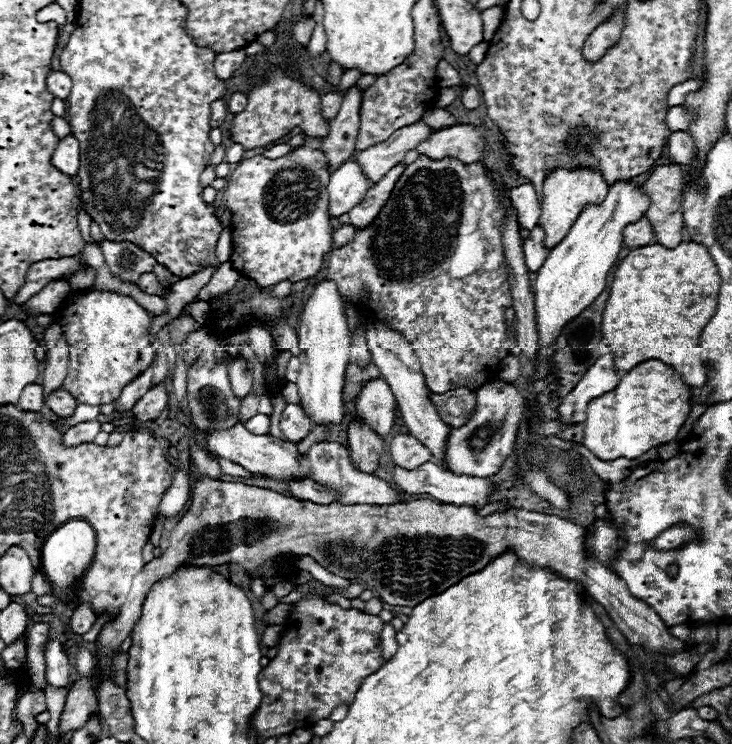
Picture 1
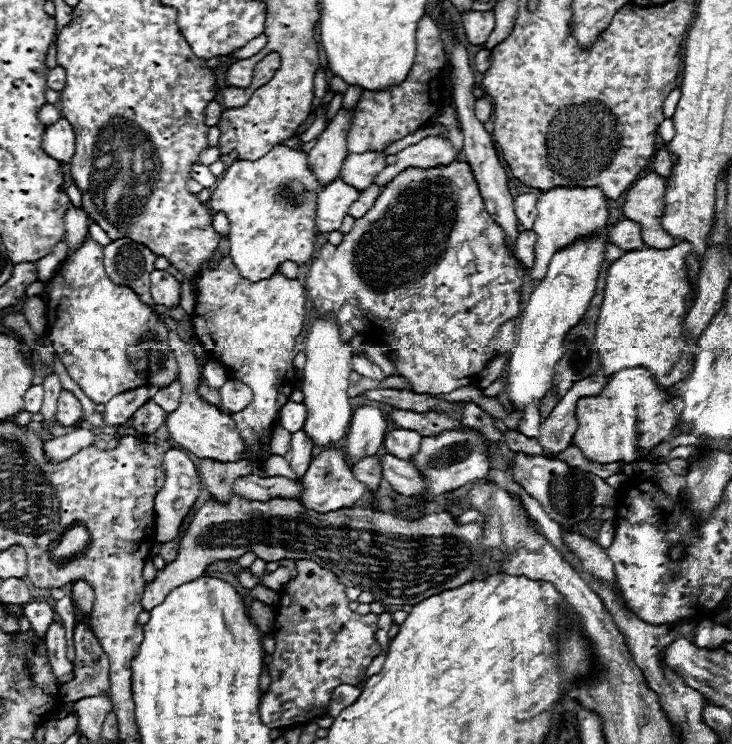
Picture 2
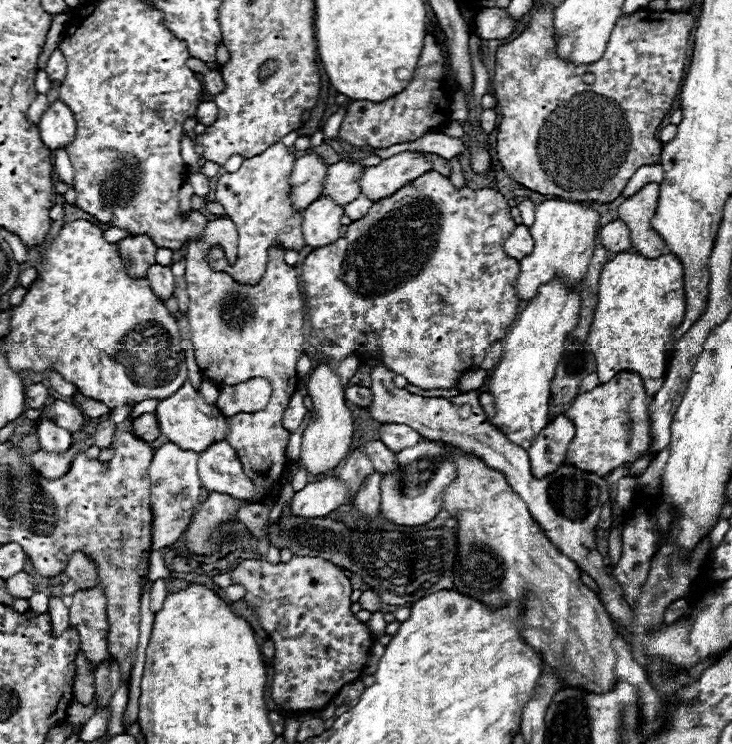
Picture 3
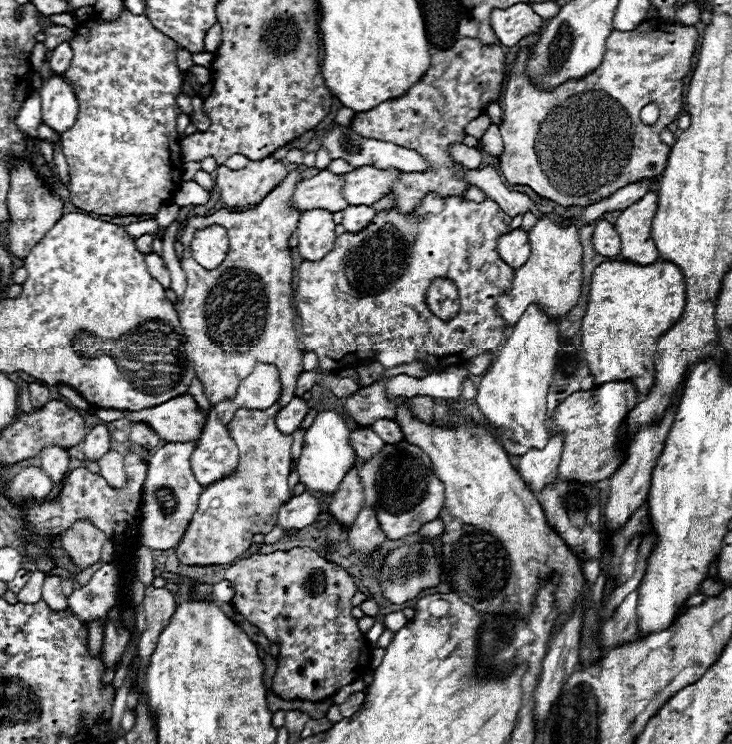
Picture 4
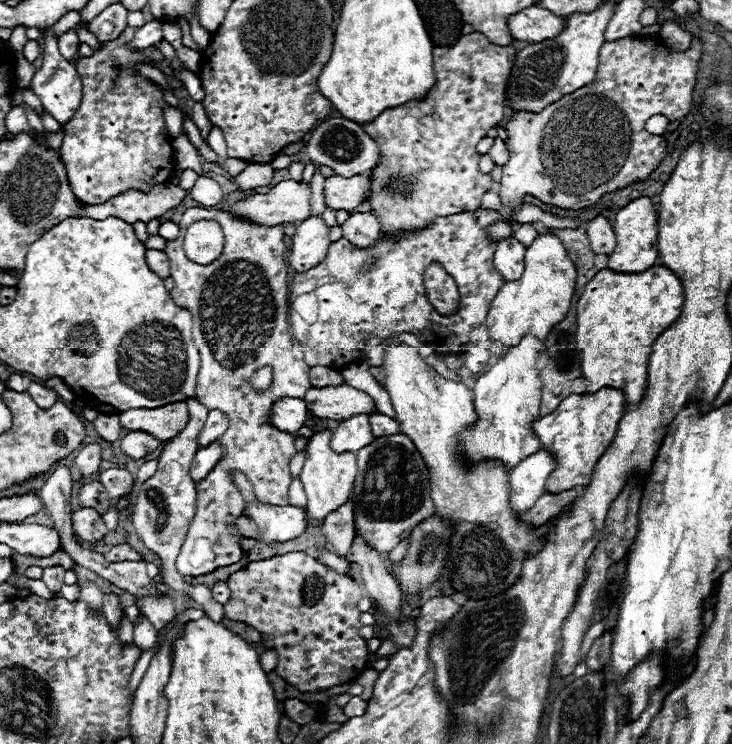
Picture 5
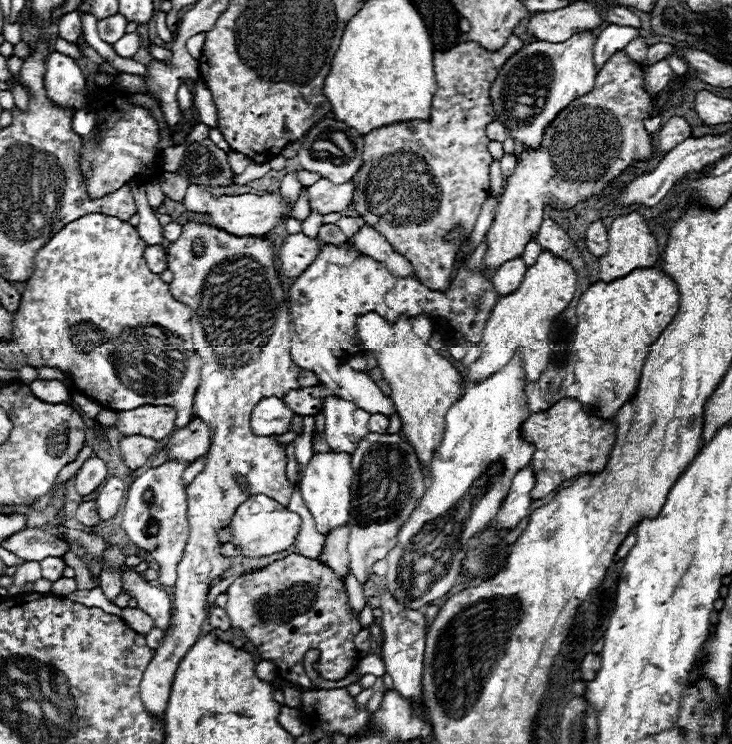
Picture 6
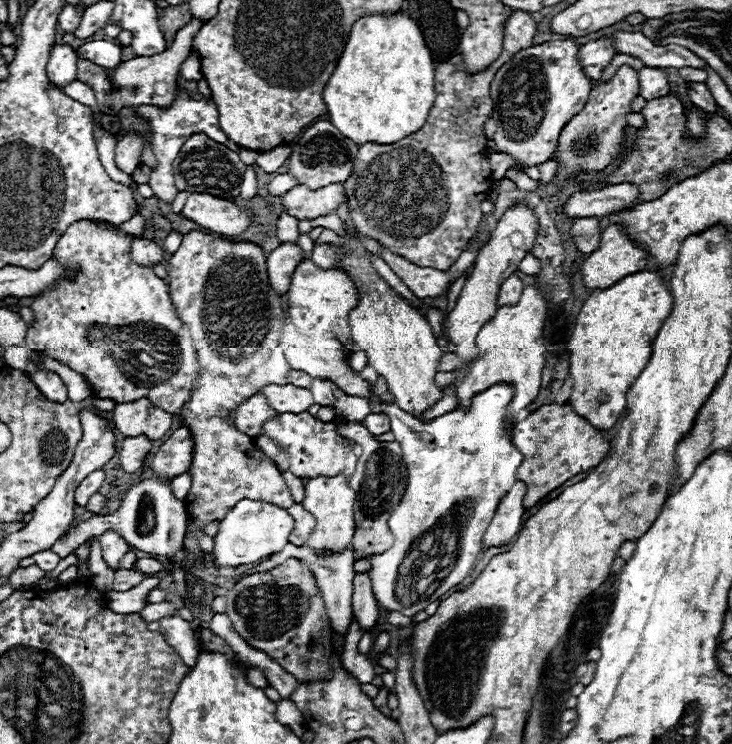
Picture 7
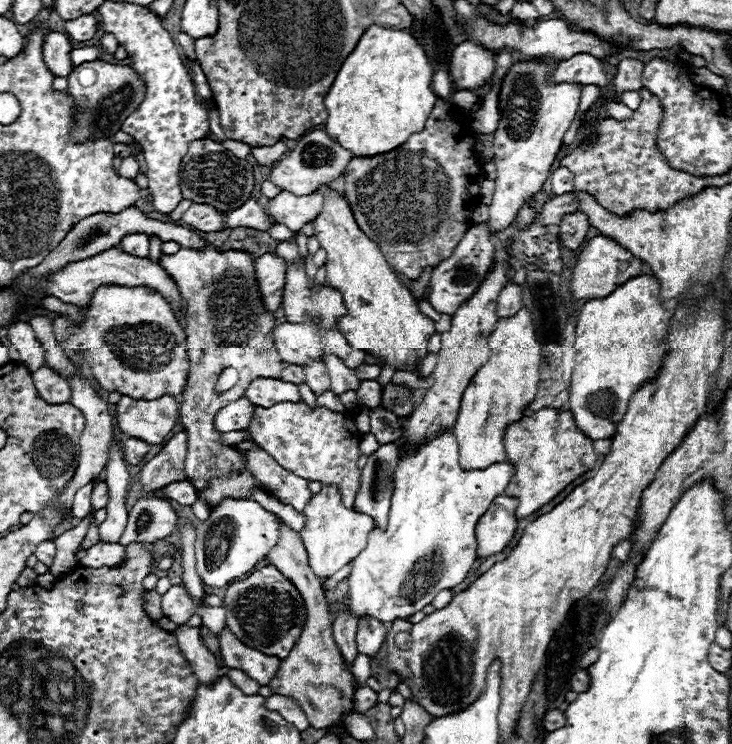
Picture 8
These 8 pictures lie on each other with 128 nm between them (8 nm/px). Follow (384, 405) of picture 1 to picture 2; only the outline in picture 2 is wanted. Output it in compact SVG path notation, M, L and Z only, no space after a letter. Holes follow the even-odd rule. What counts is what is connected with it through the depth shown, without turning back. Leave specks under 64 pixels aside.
M368 404L356 408L346 436L346 454L350 458L350 464L354 464L364 454L376 456L388 432L386 428L388 428L388 416L384 414L382 408Z

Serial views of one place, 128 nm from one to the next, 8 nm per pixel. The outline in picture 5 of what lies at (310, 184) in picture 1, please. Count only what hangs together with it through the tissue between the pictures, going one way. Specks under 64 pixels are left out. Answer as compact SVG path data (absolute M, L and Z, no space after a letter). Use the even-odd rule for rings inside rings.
M214 126L212 130L210 130L210 134L208 134L208 146L216 152L216 156L218 156L218 160L216 160L216 164L220 166L220 168L224 168L224 160L226 160L226 156L224 156L224 136L222 136L222 132ZM266 162L266 164L248 164L244 172L240 172L238 176L232 176L232 182L240 188L238 192L246 196L254 188L272 184L272 178L274 178L272 162Z

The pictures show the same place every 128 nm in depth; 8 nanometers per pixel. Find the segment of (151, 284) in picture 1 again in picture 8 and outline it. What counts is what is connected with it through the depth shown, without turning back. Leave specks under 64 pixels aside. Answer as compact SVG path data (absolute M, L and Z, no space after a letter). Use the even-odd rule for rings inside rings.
M130 234L130 236L122 238L120 248L126 250L126 254L134 254L138 258L148 258L150 240L148 240L146 234Z

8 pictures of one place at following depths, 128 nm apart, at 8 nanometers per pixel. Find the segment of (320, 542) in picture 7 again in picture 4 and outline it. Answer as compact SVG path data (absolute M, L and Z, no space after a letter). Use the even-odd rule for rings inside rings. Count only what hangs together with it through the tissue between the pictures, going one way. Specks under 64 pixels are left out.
M336 410L320 412L314 418L312 426L306 430L304 448L302 448L300 458L296 460L300 482L304 482L310 492L332 496L338 490L338 484L344 478L344 474L352 468L354 460L356 460L356 452L350 446L350 428L346 420L342 418L342 414Z

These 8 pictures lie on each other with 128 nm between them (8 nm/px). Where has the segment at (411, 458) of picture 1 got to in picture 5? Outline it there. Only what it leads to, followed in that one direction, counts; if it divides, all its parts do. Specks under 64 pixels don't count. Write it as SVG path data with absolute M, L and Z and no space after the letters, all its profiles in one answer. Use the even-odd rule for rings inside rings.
M372 414L370 416L370 426L372 426L372 434L376 438L380 438L382 434L398 434L398 422L386 414Z

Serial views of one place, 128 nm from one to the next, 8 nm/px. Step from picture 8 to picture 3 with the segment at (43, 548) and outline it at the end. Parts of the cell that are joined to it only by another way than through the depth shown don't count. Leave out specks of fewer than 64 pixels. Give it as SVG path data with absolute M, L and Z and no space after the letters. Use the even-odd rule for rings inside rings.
M50 598L50 622L52 622L52 634L60 636L68 628L68 608L62 604L60 598Z

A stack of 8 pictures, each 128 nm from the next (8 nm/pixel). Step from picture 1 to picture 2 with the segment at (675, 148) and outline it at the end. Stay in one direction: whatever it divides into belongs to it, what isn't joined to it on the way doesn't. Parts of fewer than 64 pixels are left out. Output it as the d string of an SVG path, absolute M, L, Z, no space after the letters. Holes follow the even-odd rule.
M664 144L664 146L656 152L656 158L654 158L654 162L652 162L652 170L658 172L658 174L662 174L662 176L670 176L676 162L678 162L678 156L676 156L676 154L670 154L670 152L666 150L666 144Z

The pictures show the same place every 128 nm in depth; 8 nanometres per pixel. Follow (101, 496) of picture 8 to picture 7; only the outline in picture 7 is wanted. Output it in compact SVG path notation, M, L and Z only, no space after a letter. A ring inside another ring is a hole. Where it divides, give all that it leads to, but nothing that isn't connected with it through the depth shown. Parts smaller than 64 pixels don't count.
M92 494L88 504L86 504L86 510L92 512L92 514L100 514L100 510L106 506L106 498L102 494Z

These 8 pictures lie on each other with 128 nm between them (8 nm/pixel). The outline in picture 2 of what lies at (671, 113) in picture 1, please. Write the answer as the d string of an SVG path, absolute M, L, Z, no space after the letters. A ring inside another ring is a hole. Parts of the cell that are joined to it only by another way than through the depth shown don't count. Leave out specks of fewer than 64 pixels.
M666 118L666 120L658 126L658 134L660 134L660 138L662 138L664 142L670 142L670 140L674 138L674 134L676 134L676 130L674 130L674 120L672 120L672 118Z

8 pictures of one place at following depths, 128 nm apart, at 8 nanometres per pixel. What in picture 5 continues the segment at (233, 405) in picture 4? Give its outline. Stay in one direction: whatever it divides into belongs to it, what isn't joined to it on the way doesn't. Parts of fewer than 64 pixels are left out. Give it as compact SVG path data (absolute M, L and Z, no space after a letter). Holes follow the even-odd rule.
M264 366L262 370L256 370L250 376L250 386L254 386L254 390L268 390L272 384L272 370L268 366ZM220 410L208 412L206 424L204 424L202 432L200 432L200 448L202 448L202 446L208 446L208 444L214 442L214 440L218 440L218 438L226 432L226 426L228 426L226 414L222 414Z

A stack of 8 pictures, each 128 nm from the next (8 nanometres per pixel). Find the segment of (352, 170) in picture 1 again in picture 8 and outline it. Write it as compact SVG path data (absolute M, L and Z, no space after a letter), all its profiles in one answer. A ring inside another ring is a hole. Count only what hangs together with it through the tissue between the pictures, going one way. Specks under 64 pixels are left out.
M264 254L256 258L256 276L262 292L262 300L268 310L276 310L282 302L284 280L286 280L286 262L276 254Z

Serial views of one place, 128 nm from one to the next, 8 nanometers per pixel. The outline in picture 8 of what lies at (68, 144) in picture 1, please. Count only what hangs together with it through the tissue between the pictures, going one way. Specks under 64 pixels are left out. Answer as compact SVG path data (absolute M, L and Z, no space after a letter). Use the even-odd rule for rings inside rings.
M48 32L42 44L42 56L48 66L48 70L54 76L70 76L74 72L74 64L70 62L70 50L72 42L66 34L60 32Z

